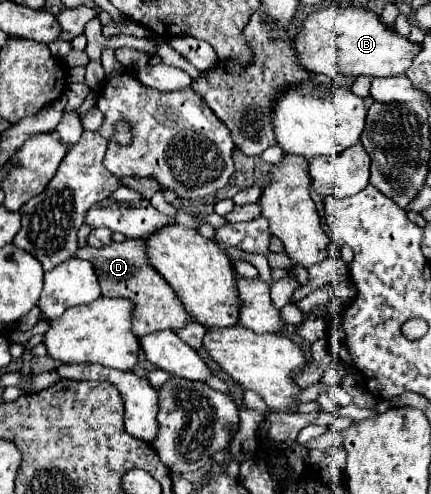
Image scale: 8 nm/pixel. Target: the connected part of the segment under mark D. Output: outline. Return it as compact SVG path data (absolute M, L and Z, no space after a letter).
M126 239L124 243L110 243L106 247L80 247L76 251L78 259L86 259L94 265L94 271L100 279L100 287L104 297L124 297L134 303L132 311L132 333L142 337L154 331L170 329L176 331L192 321L192 317L186 313L186 309L180 305L180 299L174 295L172 287L156 275L156 271L146 261L146 243L142 239Z

